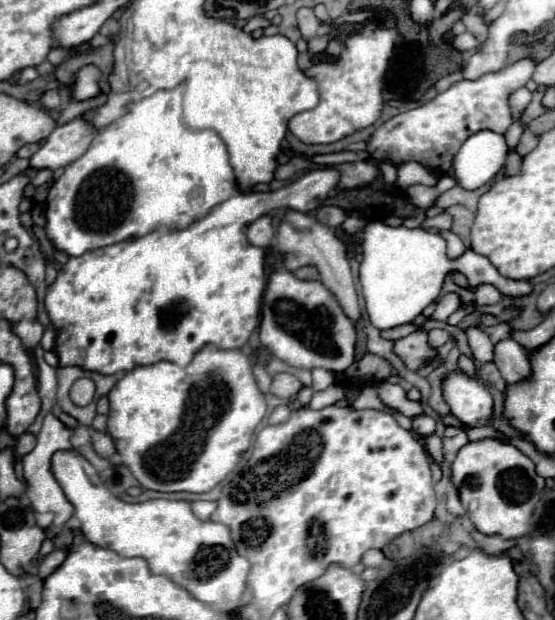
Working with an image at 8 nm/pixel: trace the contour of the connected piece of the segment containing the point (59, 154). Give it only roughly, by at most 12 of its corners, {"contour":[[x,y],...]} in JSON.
{"contour":[[80,118],[48,136],[30,158],[58,170],[88,150],[96,130]]}

